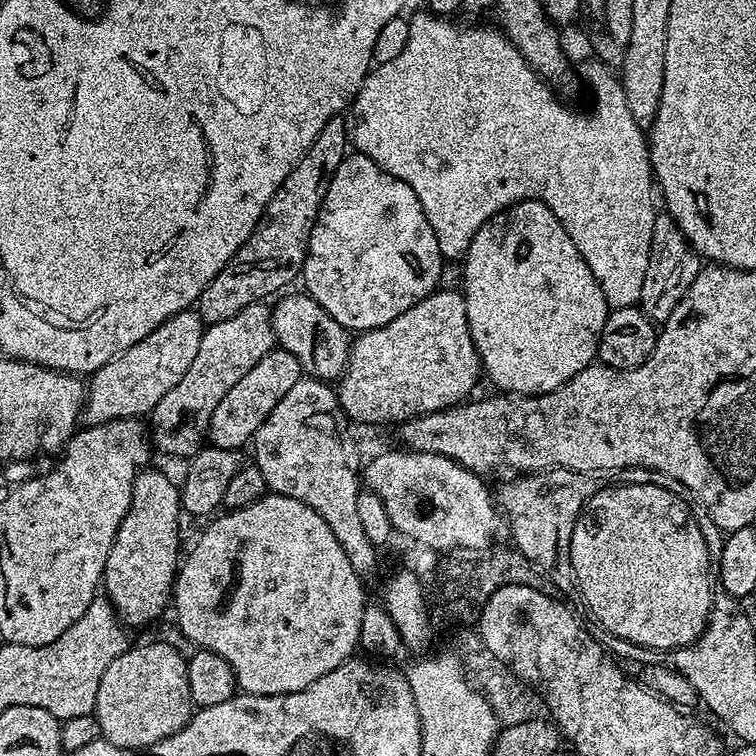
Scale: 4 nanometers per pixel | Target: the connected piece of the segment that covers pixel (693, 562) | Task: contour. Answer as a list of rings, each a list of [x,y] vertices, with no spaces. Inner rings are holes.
[[[621,488],[620,492],[604,492],[604,496],[595,494],[587,501],[580,516],[576,519],[574,534],[571,535],[571,568],[573,581],[580,592],[587,608],[596,618],[596,624],[606,629],[612,636],[618,636],[629,645],[650,647],[656,651],[671,651],[677,647],[692,644],[704,632],[708,616],[712,609],[714,580],[712,573],[704,568],[704,544],[700,544],[700,533],[692,528],[692,521],[688,520],[688,513],[684,512],[684,505],[679,500],[672,500],[666,492],[658,488]]]

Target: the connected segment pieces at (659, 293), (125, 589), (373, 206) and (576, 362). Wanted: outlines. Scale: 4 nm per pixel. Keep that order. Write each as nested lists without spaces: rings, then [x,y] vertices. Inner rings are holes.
[[[667,214],[656,215],[654,234],[650,234],[650,262],[646,262],[646,279],[640,291],[640,311],[653,322],[668,320],[670,314],[674,314],[674,306],[682,302],[694,278],[698,278],[701,267],[701,257],[696,255],[691,242],[682,234],[676,219]]]
[[[146,468],[137,471],[136,477],[132,479],[130,506],[126,510],[126,518],[122,518],[118,526],[118,534],[114,534],[102,581],[103,595],[108,597],[117,616],[129,629],[140,628],[158,619],[164,607],[167,604],[169,607],[178,561],[182,556],[182,509],[177,481],[172,481],[166,473],[156,468]]]
[[[360,152],[345,155],[338,170],[334,170],[334,178],[330,178],[326,198],[310,230],[302,273],[307,295],[313,296],[318,306],[343,328],[356,334],[369,332],[372,328],[386,326],[386,322],[394,322],[398,314],[406,314],[410,306],[437,291],[445,265],[445,258],[438,250],[438,238],[434,238],[434,230],[422,210],[422,202],[418,202],[418,194],[414,194],[402,178],[386,174],[386,170]]]
[[[523,200],[513,204],[511,208],[506,208],[490,217],[478,230],[478,234],[474,234],[468,251],[462,257],[462,295],[466,302],[466,318],[470,326],[472,341],[480,355],[483,375],[487,379],[489,376],[500,387],[497,389],[501,393],[541,396],[547,392],[555,392],[557,388],[570,382],[570,378],[574,378],[574,374],[578,374],[584,368],[591,368],[597,359],[602,326],[610,311],[608,303],[602,294],[602,286],[598,286],[594,274],[590,274],[590,266],[586,266],[582,254],[578,254],[578,246],[574,246],[574,242],[570,242],[570,234],[566,234],[562,222],[558,222],[558,218],[554,218],[550,206],[546,206],[542,202]]]

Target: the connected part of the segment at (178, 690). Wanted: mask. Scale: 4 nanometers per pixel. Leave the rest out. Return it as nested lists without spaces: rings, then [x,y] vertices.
[[[140,644],[130,646],[125,652],[114,658],[98,682],[95,716],[98,718],[100,735],[114,746],[133,750],[147,750],[160,740],[173,736],[178,730],[188,725],[194,705],[190,698],[188,681],[188,661],[185,653],[180,653],[172,644]]]

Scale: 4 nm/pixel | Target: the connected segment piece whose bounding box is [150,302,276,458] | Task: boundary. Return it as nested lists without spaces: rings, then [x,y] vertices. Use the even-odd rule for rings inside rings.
[[[264,302],[246,306],[234,314],[234,318],[226,318],[226,322],[207,325],[202,342],[198,342],[198,354],[194,354],[194,362],[190,362],[190,370],[182,374],[178,386],[174,386],[174,390],[170,390],[150,414],[151,447],[168,456],[195,456],[205,443],[214,406],[226,398],[226,390],[230,390],[230,386],[234,386],[234,382],[238,382],[258,358],[272,351],[275,344],[272,314]]]

